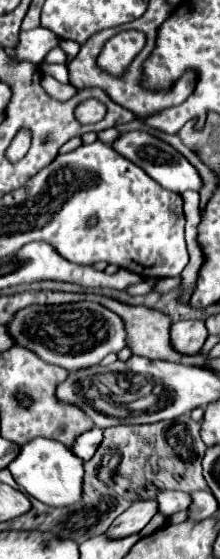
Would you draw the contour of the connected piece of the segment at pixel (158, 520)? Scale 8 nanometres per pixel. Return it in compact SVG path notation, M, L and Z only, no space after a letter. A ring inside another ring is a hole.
M156 513L149 523L141 530L139 535L141 537L149 536L153 532L162 528L166 523L165 517L162 514Z

